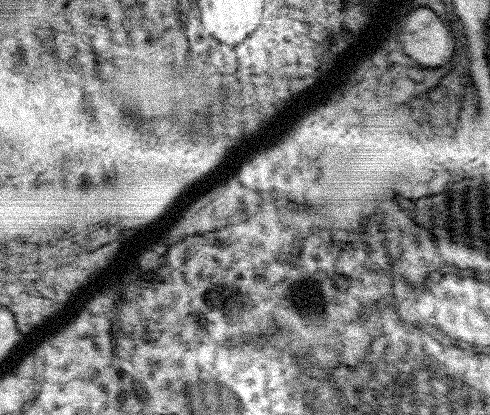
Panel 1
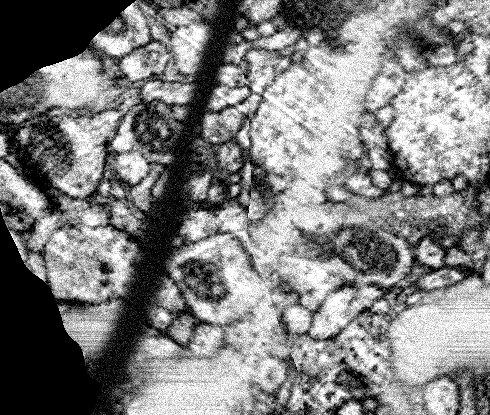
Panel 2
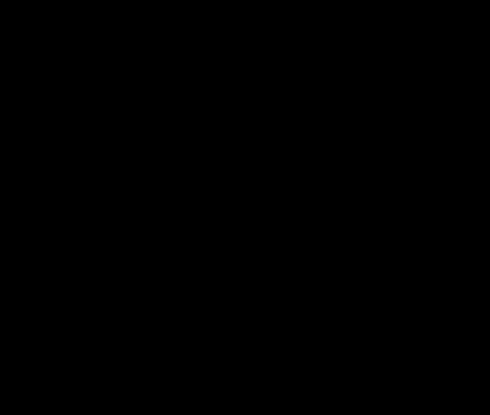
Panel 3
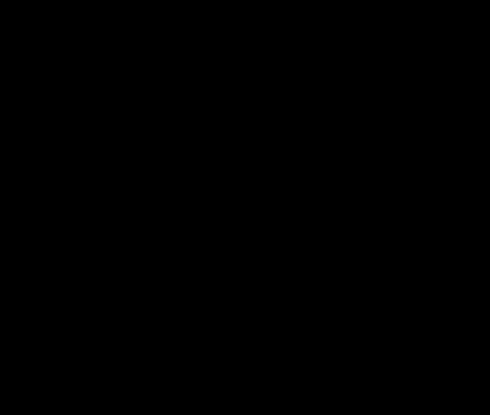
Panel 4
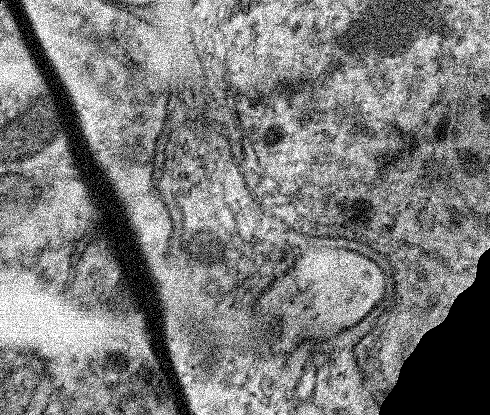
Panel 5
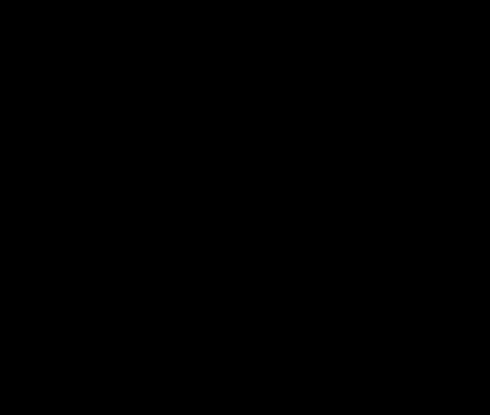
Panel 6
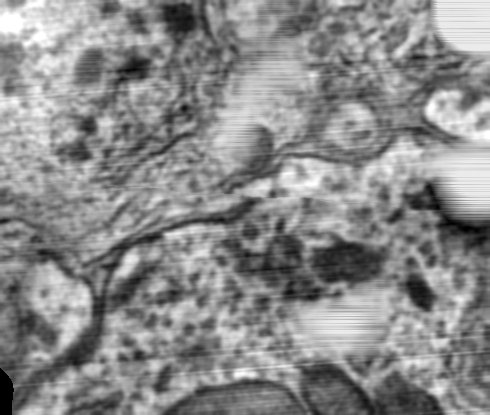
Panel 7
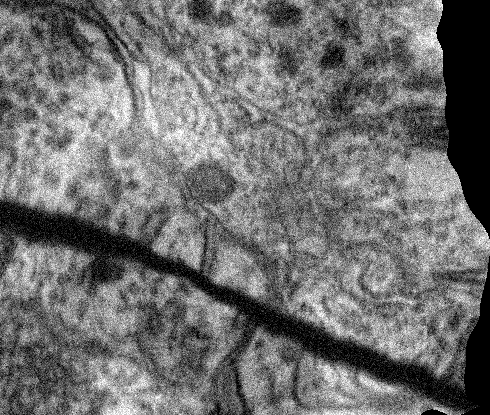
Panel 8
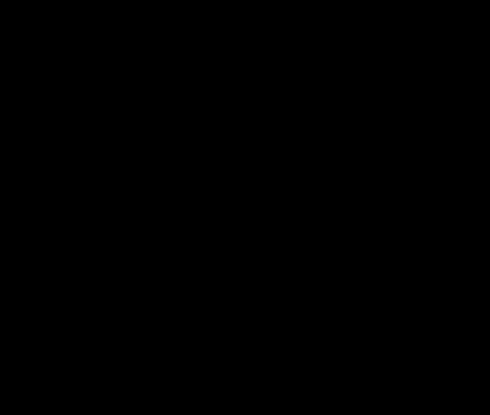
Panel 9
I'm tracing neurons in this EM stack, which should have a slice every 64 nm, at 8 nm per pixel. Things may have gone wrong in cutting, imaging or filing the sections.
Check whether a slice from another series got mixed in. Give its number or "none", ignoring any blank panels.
2

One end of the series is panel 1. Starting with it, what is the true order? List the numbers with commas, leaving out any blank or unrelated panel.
1, 8, 7, 5

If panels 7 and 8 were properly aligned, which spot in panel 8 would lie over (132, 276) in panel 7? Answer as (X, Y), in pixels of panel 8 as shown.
(75, 34)

